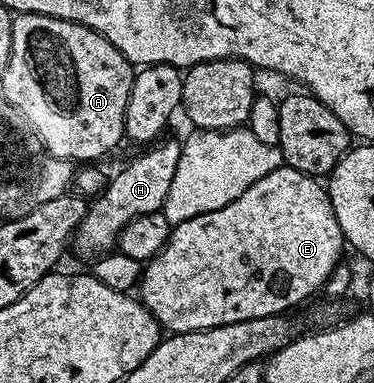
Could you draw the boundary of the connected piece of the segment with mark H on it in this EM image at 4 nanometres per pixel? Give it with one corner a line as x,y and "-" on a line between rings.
176,138
166,139
155,142
153,146
143,155
138,155
118,176
111,178
106,184
106,192
93,200
86,208
86,216
80,221
78,230
72,236
72,251
78,255
83,255
87,261
93,261
100,255
108,255
115,250
118,245
118,240
122,238
123,231
127,225
144,213
156,213
161,211
164,201
168,197
168,189
172,189
172,177
176,177
176,165
180,165
180,153
182,152
181,142

